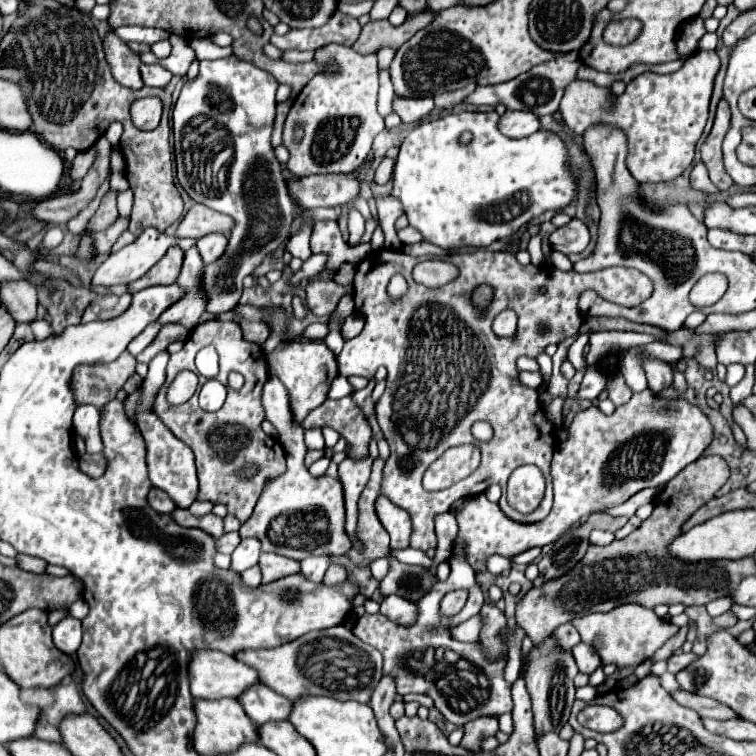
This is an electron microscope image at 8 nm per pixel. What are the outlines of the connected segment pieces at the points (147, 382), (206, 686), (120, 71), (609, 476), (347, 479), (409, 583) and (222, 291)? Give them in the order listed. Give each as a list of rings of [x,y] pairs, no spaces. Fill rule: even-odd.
[[[168,350],[160,352],[158,356],[154,356],[154,360],[148,364],[148,376],[144,378],[144,394],[140,398],[138,404],[138,426],[142,432],[142,438],[146,442],[146,466],[148,466],[148,474],[150,474],[150,482],[164,490],[178,508],[188,508],[198,494],[198,478],[196,478],[196,464],[194,464],[194,452],[182,442],[178,440],[162,422],[156,414],[152,414],[152,402],[154,396],[158,392],[158,388],[164,384],[166,380],[166,364],[168,364]]]
[[[196,650],[190,656],[190,692],[194,698],[206,698],[206,700],[216,700],[216,698],[236,698],[236,694],[242,694],[248,686],[258,682],[256,670],[250,666],[244,666],[240,660],[236,660],[230,654],[224,654],[220,650]]]
[[[110,32],[104,38],[104,50],[108,56],[108,64],[112,68],[112,76],[116,78],[116,82],[120,82],[122,86],[130,88],[130,90],[140,90],[144,84],[140,80],[140,58],[138,54],[134,54],[124,40],[120,40],[118,36],[114,36],[114,32]]]
[[[652,390],[634,394],[610,416],[590,406],[574,416],[568,432],[568,440],[558,444],[552,462],[554,506],[548,518],[538,524],[516,524],[484,494],[470,498],[456,514],[460,532],[454,550],[466,544],[464,550],[474,570],[484,572],[486,558],[492,554],[512,558],[528,548],[552,544],[582,516],[618,506],[644,488],[670,482],[682,468],[698,460],[714,440],[714,426],[698,406],[686,400],[662,400]]]
[[[344,458],[340,462],[340,482],[344,486],[344,498],[346,498],[346,532],[352,540],[352,546],[358,548],[360,544],[356,542],[356,518],[358,518],[358,498],[360,492],[364,490],[368,478],[370,478],[370,468],[372,468],[372,458]]]
[[[388,556],[392,566],[388,576],[380,582],[380,592],[382,596],[390,596],[390,594],[398,594],[398,596],[422,596],[424,590],[428,590],[434,584],[434,578],[430,576],[430,572],[422,566],[408,566],[408,564],[400,564],[398,560],[394,560],[392,556]]]
[[[236,56],[220,58],[220,60],[202,60],[200,72],[194,80],[188,80],[174,104],[172,122],[174,122],[174,156],[176,156],[176,178],[180,186],[186,190],[186,194],[212,210],[218,210],[222,214],[228,214],[234,218],[234,228],[228,238],[226,252],[218,258],[218,262],[204,264],[202,270],[202,290],[206,290],[206,310],[214,316],[226,310],[236,308],[240,294],[242,294],[242,282],[246,276],[252,276],[252,272],[264,262],[266,256],[274,254],[278,246],[282,246],[292,228],[294,210],[286,188],[286,178],[282,166],[274,160],[274,148],[270,146],[270,134],[276,114],[276,94],[278,82],[264,70],[258,70],[254,64],[244,62]],[[214,90],[222,90],[232,98],[232,106],[224,112],[214,108],[212,94]],[[206,160],[212,160],[212,168],[204,168]]]

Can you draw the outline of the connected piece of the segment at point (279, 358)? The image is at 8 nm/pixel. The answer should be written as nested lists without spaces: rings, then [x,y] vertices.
[[[308,340],[308,342],[280,342],[276,350],[268,354],[268,372],[270,376],[276,376],[288,390],[290,396],[290,410],[294,416],[294,422],[300,426],[306,414],[314,408],[318,408],[328,394],[328,388],[332,380],[338,376],[338,364],[336,356],[328,350],[328,346],[322,340]]]

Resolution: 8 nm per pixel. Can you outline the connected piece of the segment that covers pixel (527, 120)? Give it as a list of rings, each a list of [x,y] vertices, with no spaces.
[[[506,110],[500,116],[498,126],[500,126],[500,132],[508,138],[526,138],[526,136],[540,130],[538,116],[532,112],[510,112],[510,110]]]

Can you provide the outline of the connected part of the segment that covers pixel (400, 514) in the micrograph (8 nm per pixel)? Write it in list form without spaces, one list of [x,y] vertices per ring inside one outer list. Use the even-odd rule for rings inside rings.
[[[380,496],[376,500],[376,514],[390,534],[390,548],[408,548],[412,524],[406,510],[400,510],[386,496]]]

